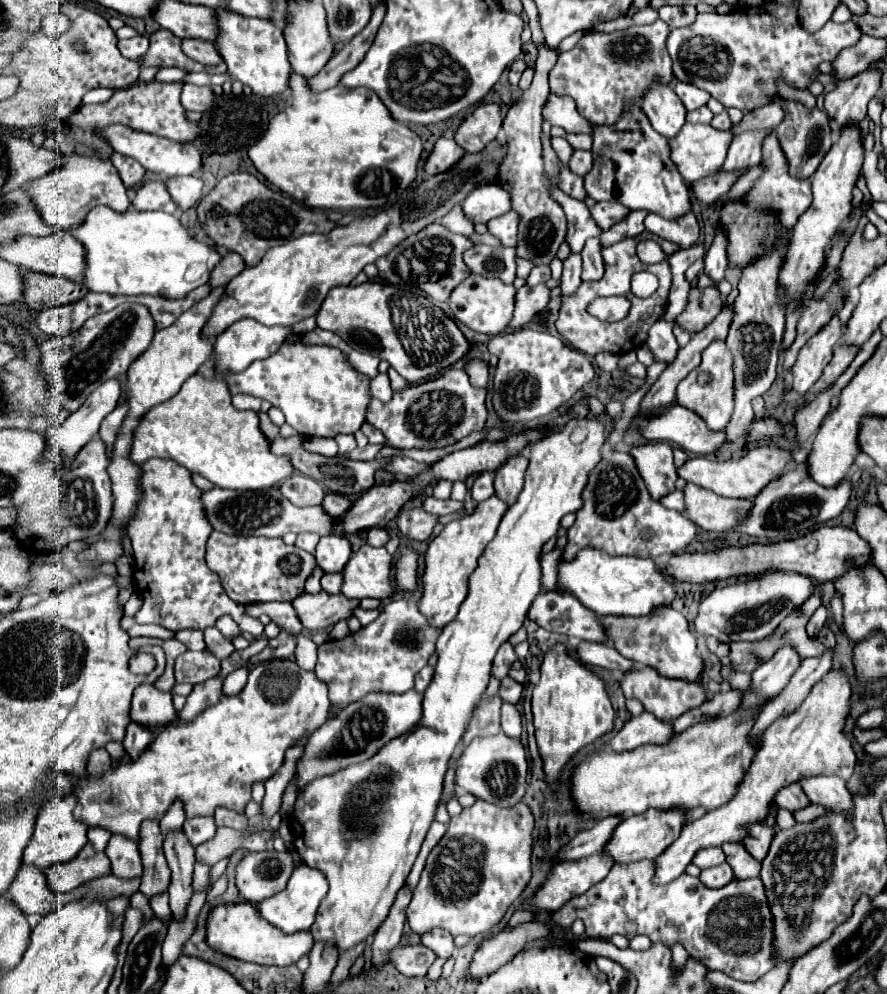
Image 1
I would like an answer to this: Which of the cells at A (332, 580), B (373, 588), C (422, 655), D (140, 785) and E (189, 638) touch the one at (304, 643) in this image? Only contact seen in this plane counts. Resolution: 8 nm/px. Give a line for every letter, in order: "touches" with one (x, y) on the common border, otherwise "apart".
A: apart
B: apart
C: touches (316, 658)
D: touches (302, 667)
E: apart

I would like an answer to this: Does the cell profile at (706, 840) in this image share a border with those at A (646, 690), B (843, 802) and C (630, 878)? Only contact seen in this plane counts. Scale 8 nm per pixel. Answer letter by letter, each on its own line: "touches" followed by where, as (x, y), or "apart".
A: apart
B: touches (823, 775)
C: touches (664, 883)

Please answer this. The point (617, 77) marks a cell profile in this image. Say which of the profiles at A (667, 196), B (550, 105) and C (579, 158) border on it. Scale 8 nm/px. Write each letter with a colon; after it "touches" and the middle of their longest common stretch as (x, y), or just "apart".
A: touches (612, 123)
B: touches (575, 105)
C: apart

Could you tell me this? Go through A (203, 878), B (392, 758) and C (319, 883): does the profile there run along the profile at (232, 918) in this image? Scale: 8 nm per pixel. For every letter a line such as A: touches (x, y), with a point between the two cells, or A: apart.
A: apart
B: touches (312, 936)
C: touches (275, 926)

